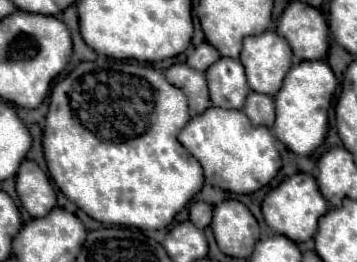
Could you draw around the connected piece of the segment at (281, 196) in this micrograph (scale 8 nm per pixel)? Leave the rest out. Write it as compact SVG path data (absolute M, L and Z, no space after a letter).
M297 173L291 177L285 177L275 189L267 193L267 197L261 203L261 211L265 217L265 223L279 235L289 237L291 241L305 243L313 239L317 233L319 219L327 213L327 201L321 197L321 191L317 189L317 181L313 175L307 173Z

